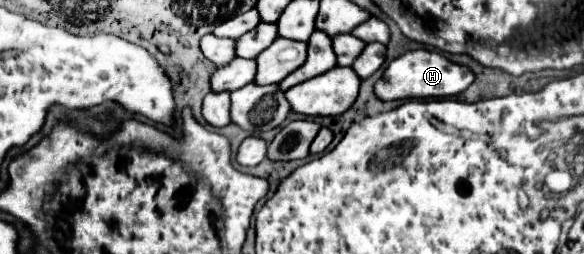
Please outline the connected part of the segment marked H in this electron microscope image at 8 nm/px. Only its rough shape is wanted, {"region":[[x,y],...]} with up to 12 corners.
{"region":[[416,49],[374,83],[380,101],[450,97],[474,75]]}

